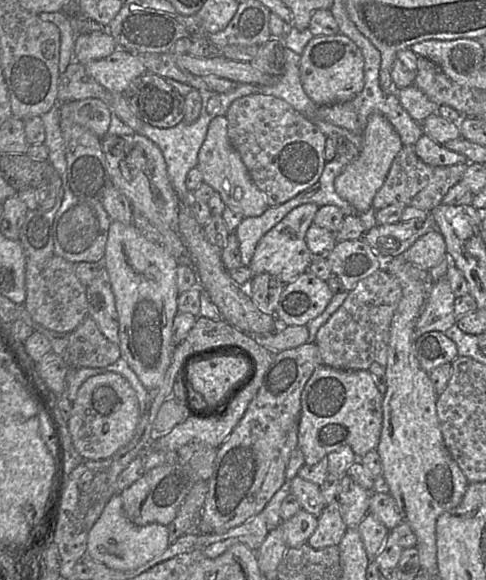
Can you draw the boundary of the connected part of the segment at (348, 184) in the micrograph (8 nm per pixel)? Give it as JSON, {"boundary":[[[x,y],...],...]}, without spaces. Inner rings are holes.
{"boundary":[[[374,113],[368,118],[362,138],[362,146],[358,156],[345,167],[334,181],[337,194],[351,204],[357,214],[372,208],[373,198],[384,184],[392,162],[403,146],[396,129],[380,113]]]}

